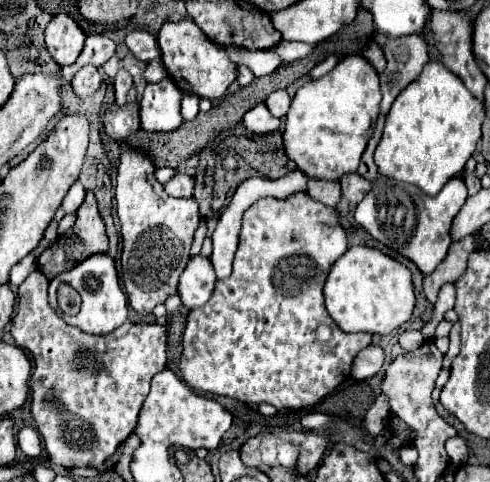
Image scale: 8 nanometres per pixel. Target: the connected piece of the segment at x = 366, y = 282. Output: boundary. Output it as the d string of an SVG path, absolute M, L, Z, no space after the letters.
M352 246L330 268L324 284L324 300L330 318L338 324L340 330L386 336L412 318L412 274L406 266L376 248Z

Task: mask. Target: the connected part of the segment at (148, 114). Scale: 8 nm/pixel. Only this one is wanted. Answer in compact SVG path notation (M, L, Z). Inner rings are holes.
M164 76L158 84L148 84L140 100L140 128L146 132L172 132L184 118L180 114L182 92Z

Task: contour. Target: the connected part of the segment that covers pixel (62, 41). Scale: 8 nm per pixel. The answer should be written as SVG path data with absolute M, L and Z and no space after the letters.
M66 14L54 16L50 20L50 24L46 26L46 32L44 32L46 50L58 66L74 64L78 54L82 52L84 40L86 40L84 32Z

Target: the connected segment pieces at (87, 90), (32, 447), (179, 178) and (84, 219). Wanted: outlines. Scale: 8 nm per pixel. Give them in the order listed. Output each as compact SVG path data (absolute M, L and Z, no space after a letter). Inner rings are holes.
M90 66L78 70L72 78L72 88L74 88L76 96L80 96L80 98L86 98L92 92L96 92L100 88L100 84L102 84L100 72L96 68L90 68Z
M24 426L18 430L18 446L26 456L38 456L40 454L40 436L34 428Z
M174 174L166 184L164 190L170 196L178 196L178 198L190 198L192 190L194 190L194 180L186 174Z
M92 192L86 194L86 200L84 204L78 208L76 212L76 222L74 226L70 228L70 236L60 236L58 238L58 244L52 246L52 250L48 250L48 254L42 254L38 258L38 268L46 274L48 280L52 280L54 276L74 268L76 264L80 264L82 260L86 260L88 256L94 256L94 254L104 254L108 250L108 238L106 238L106 228L104 228L104 222L98 214L98 206L96 206L96 198Z

